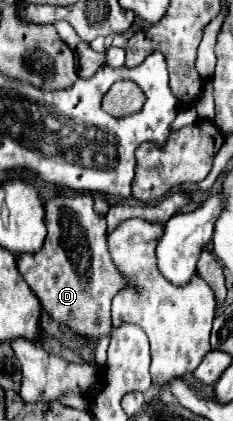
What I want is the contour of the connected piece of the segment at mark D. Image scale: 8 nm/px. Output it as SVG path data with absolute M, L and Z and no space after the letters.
M90 194L50 198L46 202L46 228L48 228L48 236L38 252L16 256L16 266L22 272L24 282L40 300L42 310L46 310L54 320L72 328L74 334L92 336L92 338L100 338L108 334L112 330L110 302L120 290L128 286L128 280L124 280L124 276L120 276L120 270L112 264L108 252L108 240L106 240L108 236L106 220L94 210L94 198Z

